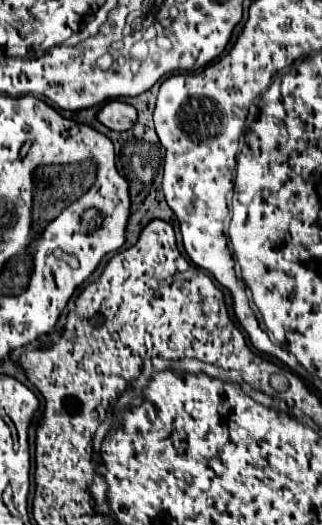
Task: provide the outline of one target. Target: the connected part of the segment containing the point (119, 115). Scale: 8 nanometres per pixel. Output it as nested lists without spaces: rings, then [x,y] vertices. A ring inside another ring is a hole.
[[[108,101],[98,111],[98,121],[102,121],[112,131],[128,131],[138,121],[138,111],[124,101]]]

